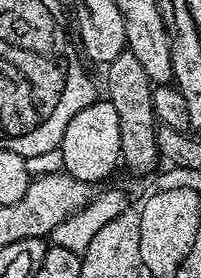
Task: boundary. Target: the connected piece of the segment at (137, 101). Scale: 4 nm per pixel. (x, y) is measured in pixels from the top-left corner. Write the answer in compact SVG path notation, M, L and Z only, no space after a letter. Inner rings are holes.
M128 50L122 51L112 63L106 64L107 95L106 98L117 109L117 125L121 129L121 153L119 154L122 166L131 171L151 171L155 162L160 162L157 143L157 120L153 109L151 92L153 84L151 78L141 69L137 57Z

